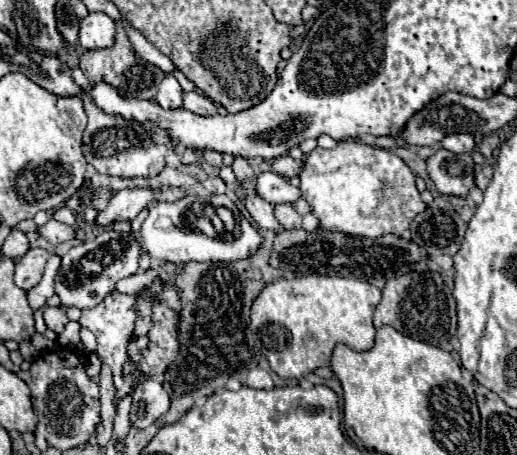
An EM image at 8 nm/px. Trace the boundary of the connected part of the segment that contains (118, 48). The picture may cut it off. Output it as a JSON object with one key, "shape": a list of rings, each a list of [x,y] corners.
{"shape":[[[116,24],[116,44],[112,48],[104,48],[104,50],[88,50],[80,56],[80,70],[84,72],[84,76],[90,80],[90,82],[108,82],[112,84],[114,88],[118,88],[118,92],[126,94],[126,96],[138,96],[138,98],[146,98],[146,100],[152,100],[158,92],[158,86],[162,82],[162,78],[166,76],[160,68],[158,68],[158,74],[156,68],[152,64],[148,64],[146,60],[140,58],[140,64],[138,64],[138,56],[128,40],[128,36],[124,34],[122,26]]]}

